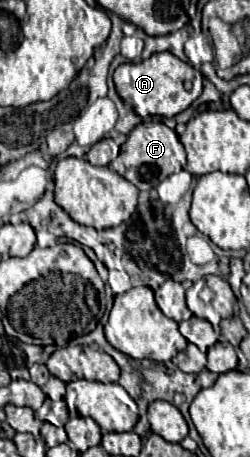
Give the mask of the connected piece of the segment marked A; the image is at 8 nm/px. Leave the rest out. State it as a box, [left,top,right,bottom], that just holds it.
[114,52,202,118]

